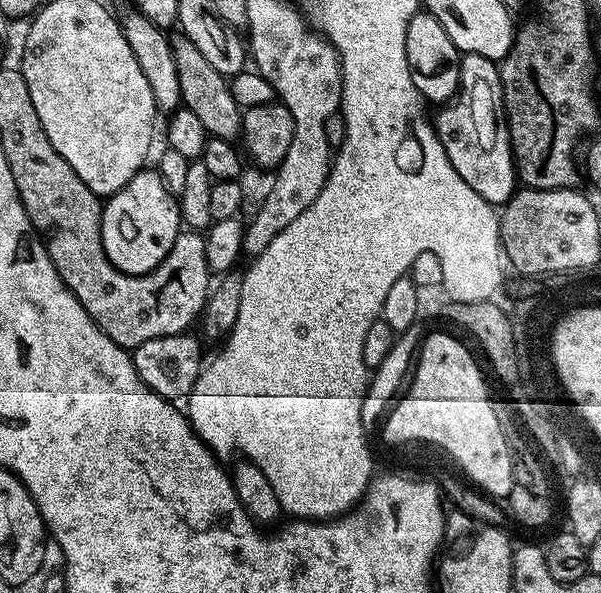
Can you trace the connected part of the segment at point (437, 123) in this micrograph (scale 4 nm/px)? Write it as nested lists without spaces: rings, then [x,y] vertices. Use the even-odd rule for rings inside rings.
[[[464,55],[460,60],[460,90],[456,92],[454,101],[449,101],[439,108],[434,115],[434,126],[438,141],[442,141],[442,149],[446,149],[446,157],[450,165],[482,197],[493,205],[503,205],[516,194],[518,176],[516,158],[512,156],[512,142],[508,132],[508,119],[504,116],[504,90],[500,81],[500,68],[493,60],[477,55]]]

